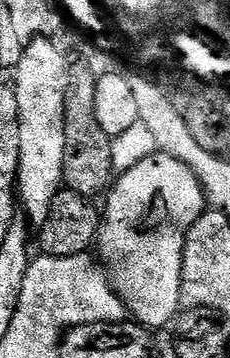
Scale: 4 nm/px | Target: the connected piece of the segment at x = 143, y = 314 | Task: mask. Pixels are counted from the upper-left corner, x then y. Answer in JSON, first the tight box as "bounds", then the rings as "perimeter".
{"bounds":[95,151,207,331],"perimeter":[[[158,151],[135,163],[131,171],[120,174],[105,199],[95,249],[101,252],[99,261],[109,274],[114,291],[138,325],[150,331],[172,326],[183,309],[181,272],[185,266],[185,237],[207,209],[201,181],[181,158]]]}

